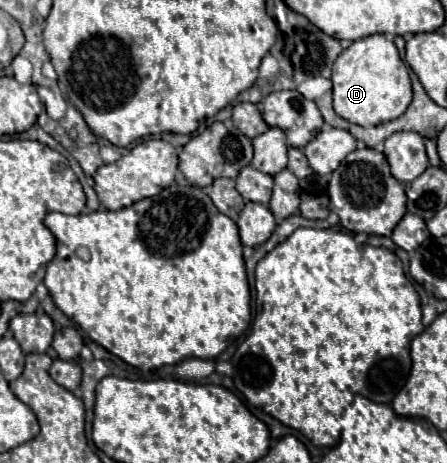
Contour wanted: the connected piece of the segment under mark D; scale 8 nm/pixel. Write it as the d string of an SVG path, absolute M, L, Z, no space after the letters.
M370 35L344 49L332 67L334 111L356 125L372 127L400 117L412 101L410 77L396 45L384 35Z

